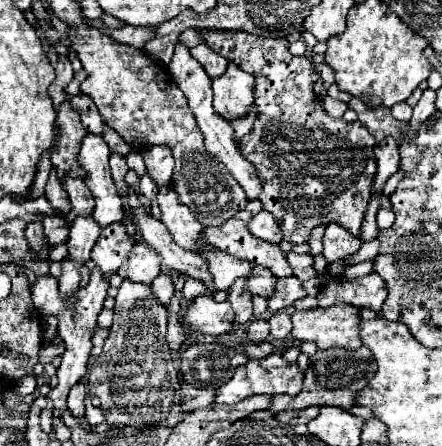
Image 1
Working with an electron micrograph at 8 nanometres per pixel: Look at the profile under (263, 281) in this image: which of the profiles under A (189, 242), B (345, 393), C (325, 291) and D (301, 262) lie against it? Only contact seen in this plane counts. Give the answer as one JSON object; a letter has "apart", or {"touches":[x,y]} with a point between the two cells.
{"A":"apart","B":"apart","C":"apart","D":"apart"}

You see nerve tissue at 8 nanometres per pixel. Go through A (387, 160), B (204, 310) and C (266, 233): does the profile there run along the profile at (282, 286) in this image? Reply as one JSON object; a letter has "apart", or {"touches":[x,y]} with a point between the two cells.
{"A":"apart","B":"apart","C":"apart"}

